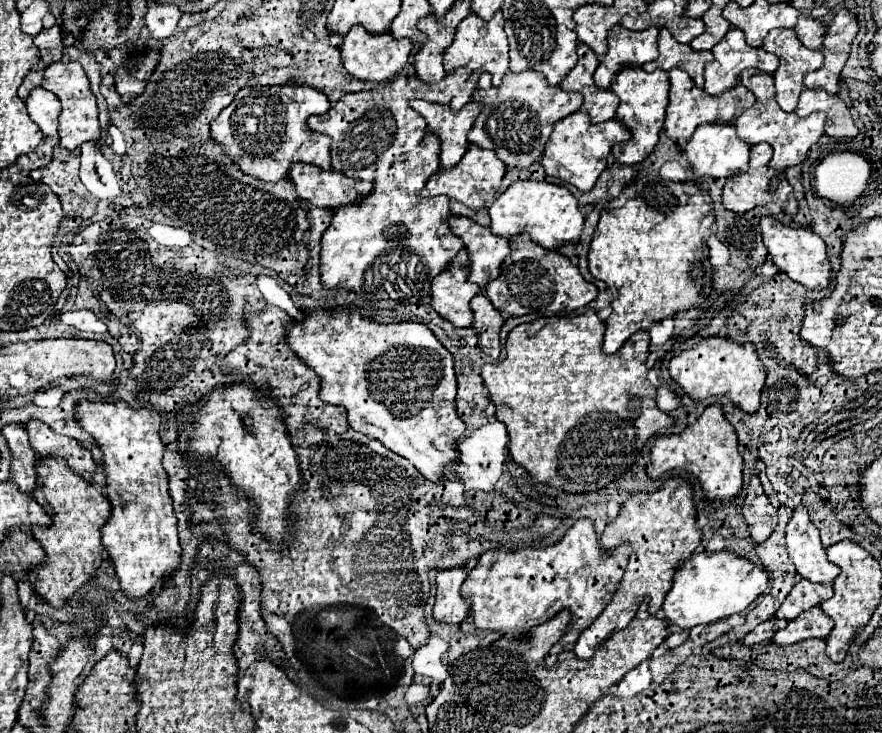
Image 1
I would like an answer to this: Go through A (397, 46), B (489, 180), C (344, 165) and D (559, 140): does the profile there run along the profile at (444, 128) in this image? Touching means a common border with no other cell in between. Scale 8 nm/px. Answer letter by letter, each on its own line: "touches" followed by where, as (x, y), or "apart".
A: apart
B: touches (458, 162)
C: touches (419, 113)
D: apart

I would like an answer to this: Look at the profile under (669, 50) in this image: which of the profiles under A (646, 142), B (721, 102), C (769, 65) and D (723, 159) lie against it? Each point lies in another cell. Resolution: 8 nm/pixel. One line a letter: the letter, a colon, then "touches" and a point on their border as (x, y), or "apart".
A: touches (654, 70)
B: touches (688, 75)
C: touches (706, 65)
D: apart

